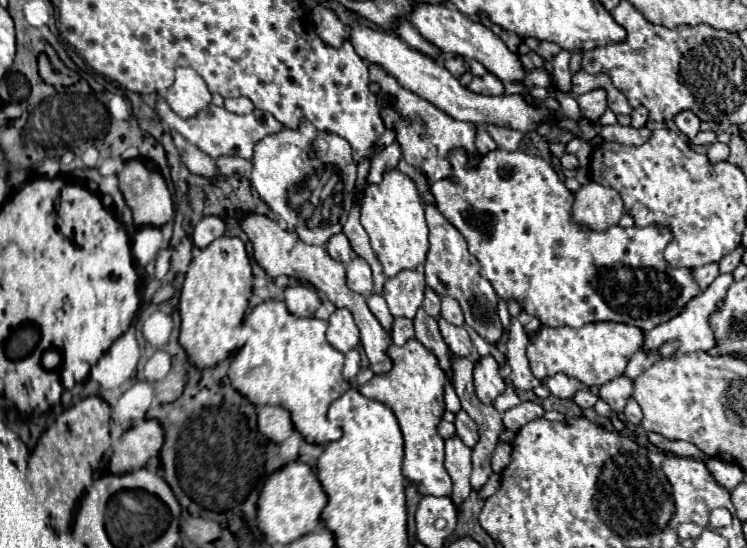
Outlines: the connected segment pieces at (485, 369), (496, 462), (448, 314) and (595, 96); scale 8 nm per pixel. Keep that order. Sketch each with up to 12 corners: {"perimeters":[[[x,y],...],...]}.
{"perimeters":[[[492,356],[474,366],[476,396],[492,404],[506,388]],[[500,442],[492,456],[492,470],[502,472],[510,462],[510,444]],[[442,298],[442,318],[462,326],[462,308],[450,298]],[[600,88],[580,94],[582,116],[596,122],[606,110]]]}

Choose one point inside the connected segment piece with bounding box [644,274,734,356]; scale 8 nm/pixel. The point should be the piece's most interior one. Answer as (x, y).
(692, 329)

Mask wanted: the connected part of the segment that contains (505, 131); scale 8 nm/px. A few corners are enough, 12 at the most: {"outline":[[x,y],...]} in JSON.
{"outline":[[488,124],[486,132],[498,148],[518,150],[522,132]]}

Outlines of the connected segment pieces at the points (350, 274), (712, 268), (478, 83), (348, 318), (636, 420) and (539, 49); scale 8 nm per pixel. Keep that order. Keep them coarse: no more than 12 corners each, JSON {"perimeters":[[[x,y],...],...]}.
{"perimeters":[[[360,256],[350,260],[346,284],[362,296],[372,292],[372,272]],[[718,264],[692,270],[700,288],[706,288],[720,272]],[[494,74],[474,76],[466,86],[470,92],[500,96],[502,82]],[[346,308],[328,318],[326,338],[348,352],[360,342],[358,326]],[[628,398],[624,418],[632,426],[640,426],[642,410],[634,398]],[[524,40],[540,58],[552,60],[560,46]]]}

